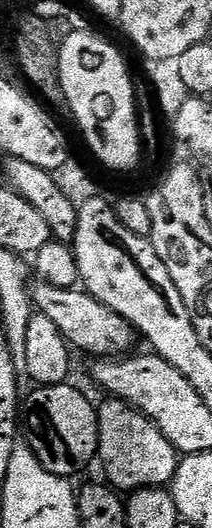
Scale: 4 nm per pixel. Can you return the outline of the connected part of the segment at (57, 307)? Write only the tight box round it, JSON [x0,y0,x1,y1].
[32,281,138,357]

